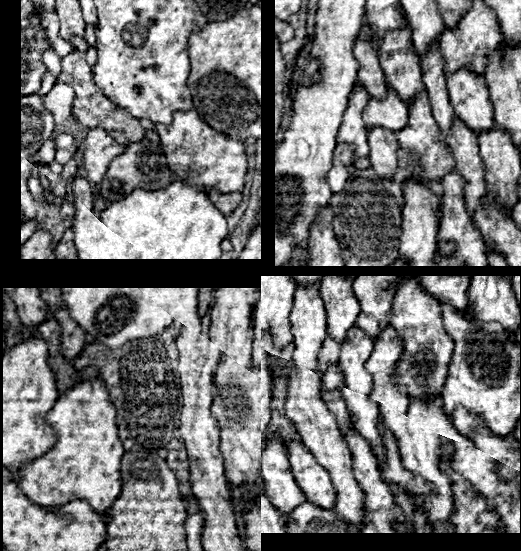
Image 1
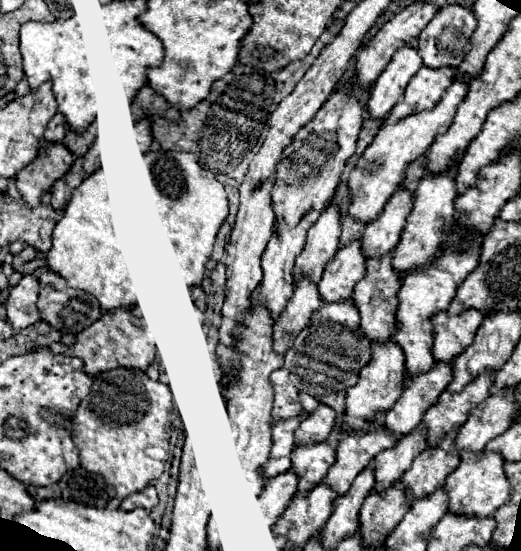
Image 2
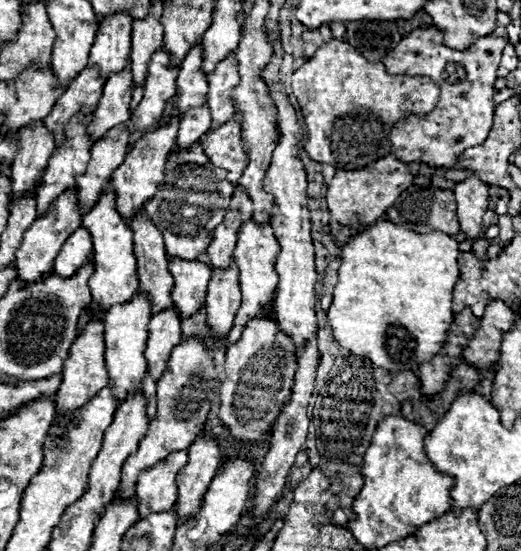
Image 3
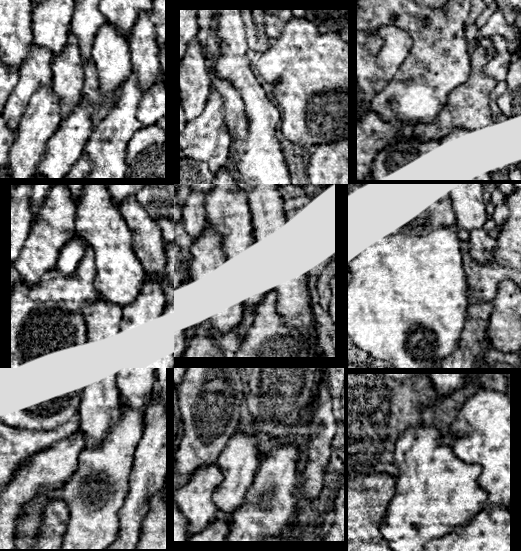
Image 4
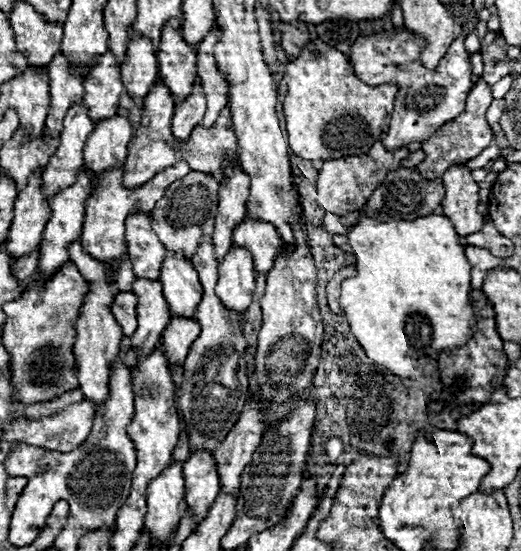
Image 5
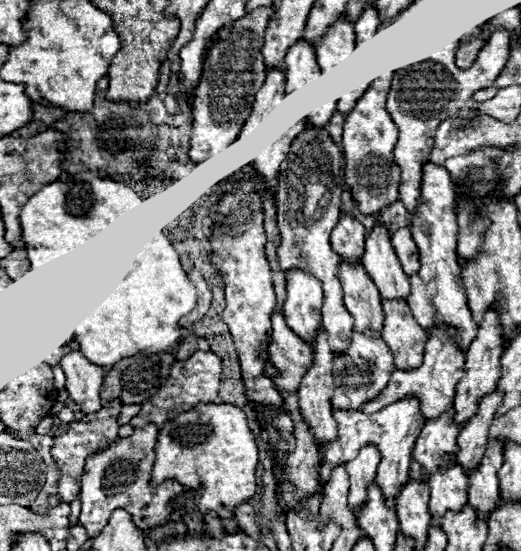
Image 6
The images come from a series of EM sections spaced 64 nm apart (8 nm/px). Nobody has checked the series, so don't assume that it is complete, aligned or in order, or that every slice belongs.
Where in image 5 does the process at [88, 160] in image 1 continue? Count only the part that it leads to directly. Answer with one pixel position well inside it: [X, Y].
[460, 205]

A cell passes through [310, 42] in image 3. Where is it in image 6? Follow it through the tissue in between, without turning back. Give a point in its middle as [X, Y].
[246, 520]

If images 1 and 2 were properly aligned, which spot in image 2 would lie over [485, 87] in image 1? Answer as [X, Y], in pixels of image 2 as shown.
[396, 517]

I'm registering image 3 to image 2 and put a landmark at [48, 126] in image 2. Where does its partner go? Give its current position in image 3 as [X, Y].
[492, 375]

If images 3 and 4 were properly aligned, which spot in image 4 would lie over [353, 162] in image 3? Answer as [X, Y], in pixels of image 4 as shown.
[328, 131]

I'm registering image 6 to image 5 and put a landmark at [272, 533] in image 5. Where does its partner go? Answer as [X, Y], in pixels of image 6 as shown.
[226, 15]

